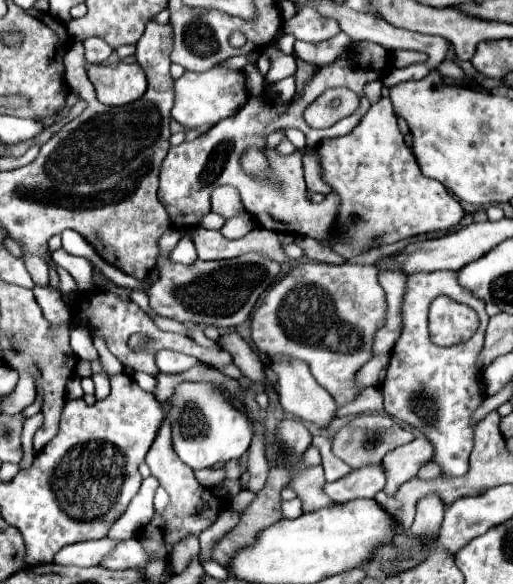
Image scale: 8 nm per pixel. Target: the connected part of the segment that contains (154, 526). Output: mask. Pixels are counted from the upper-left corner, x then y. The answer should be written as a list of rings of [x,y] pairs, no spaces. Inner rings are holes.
[[[169,416],[163,418],[163,422],[157,430],[157,436],[147,452],[145,462],[149,464],[151,475],[158,479],[160,486],[167,489],[167,494],[171,496],[171,502],[163,514],[155,514],[153,520],[143,528],[145,530],[143,546],[151,554],[161,554],[165,558],[175,542],[179,542],[181,538],[185,538],[189,534],[201,534],[207,526],[211,526],[215,522],[217,514],[221,512],[225,500],[219,498],[219,494],[215,490],[201,486],[197,482],[197,478],[193,476],[193,470],[177,458],[177,454],[173,450],[173,440],[171,440]],[[211,502],[215,502],[215,508]]]

